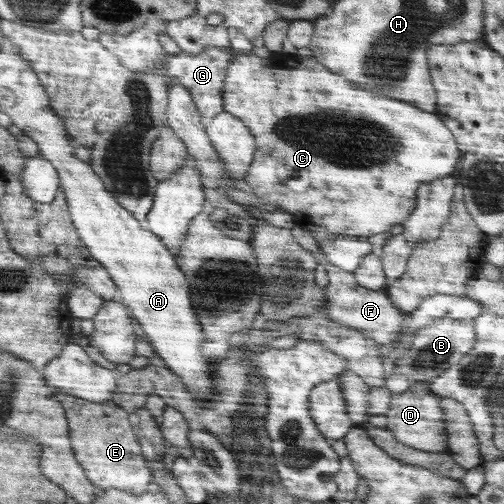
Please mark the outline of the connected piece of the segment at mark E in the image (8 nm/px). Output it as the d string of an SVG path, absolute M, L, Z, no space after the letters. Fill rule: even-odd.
M54 389L54 396L66 410L73 450L90 482L100 490L120 489L135 495L146 492L150 484L150 468L140 454L140 444L136 442L132 426L128 424L128 413L112 401L92 403L66 395L58 389Z

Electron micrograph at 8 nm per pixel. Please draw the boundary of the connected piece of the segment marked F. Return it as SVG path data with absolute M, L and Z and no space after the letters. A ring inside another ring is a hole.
M295 223L293 228L290 229L290 233L292 233L299 245L312 252L317 264L322 264L327 272L329 284L323 288L325 290L325 298L327 299L322 309L325 310L330 320L342 326L355 328L364 337L370 338L379 345L392 344L392 342L396 342L400 338L400 334L404 330L404 314L400 312L400 307L396 308L393 305L392 299L385 290L368 290L366 287L358 284L353 272L330 264L322 250L320 250L318 242L300 224Z

